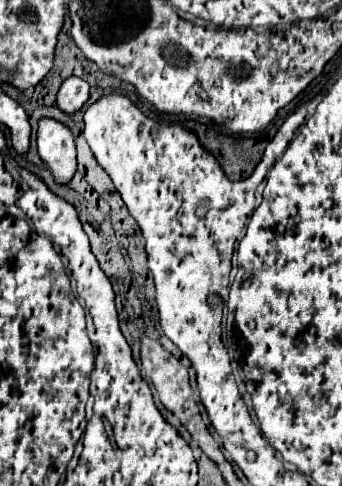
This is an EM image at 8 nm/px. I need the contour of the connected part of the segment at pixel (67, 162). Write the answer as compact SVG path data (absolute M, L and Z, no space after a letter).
M52 119L38 121L38 153L58 183L68 183L76 171L76 145L70 127Z

